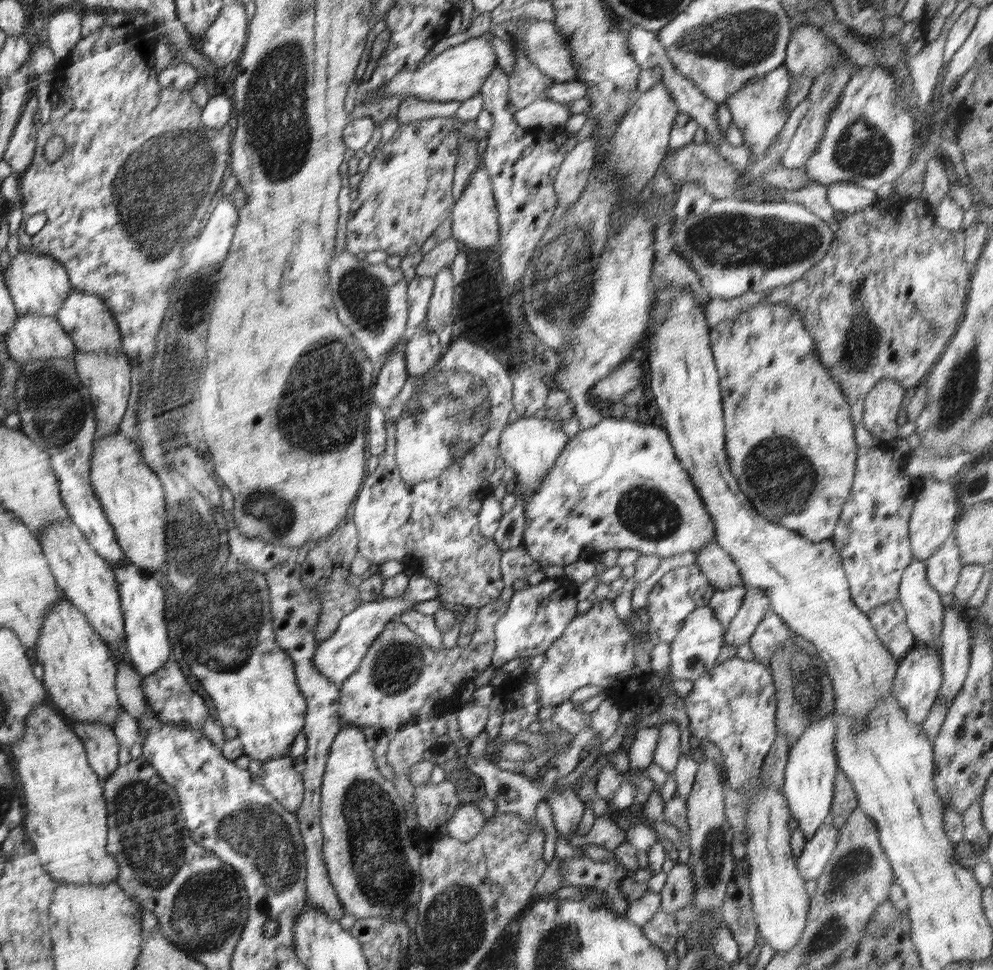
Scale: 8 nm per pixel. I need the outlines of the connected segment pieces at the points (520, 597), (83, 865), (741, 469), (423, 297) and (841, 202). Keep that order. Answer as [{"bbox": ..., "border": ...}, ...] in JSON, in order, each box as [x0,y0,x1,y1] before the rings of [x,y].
[{"bbox":[492,579,578,666],"border":[[[544,579],[536,586],[528,585],[514,592],[508,609],[495,626],[495,648],[492,666],[499,666],[516,658],[526,659],[544,654],[562,636],[566,626],[578,615],[578,599],[564,593],[568,581]]]},{"bbox":[10,700,120,885],"border":[[[48,700],[34,707],[26,719],[26,732],[10,746],[10,754],[14,756],[14,768],[18,770],[23,798],[28,808],[23,824],[28,836],[27,842],[34,842],[34,850],[38,852],[38,856],[42,856],[42,864],[46,864],[46,868],[50,868],[50,876],[54,876],[53,882],[68,880],[86,885],[115,882],[120,866],[106,850],[108,812],[103,798],[103,783],[94,768],[90,767],[84,744],[77,733],[72,732],[66,716],[60,716]]]},{"bbox":[710,303,857,542],"border":[[[758,303],[747,312],[738,314],[734,319],[722,321],[717,326],[711,327],[710,346],[720,380],[726,456],[730,470],[737,478],[740,490],[744,492],[753,507],[764,513],[767,519],[789,530],[796,531],[811,542],[831,539],[844,503],[848,500],[850,489],[852,489],[854,473],[856,472],[857,444],[854,438],[854,425],[850,416],[851,405],[842,394],[838,383],[821,363],[814,337],[804,328],[801,314],[790,303]]]},{"bbox":[404,275,434,340],"border":[[[416,275],[407,284],[407,323],[404,331],[405,340],[410,339],[416,327],[426,319],[427,309],[434,290],[434,277],[419,277]]]},{"bbox":[828,183,877,214],"border":[[[832,183],[828,187],[828,203],[839,213],[854,214],[858,210],[864,210],[873,206],[877,197],[875,191],[862,188],[856,183]]]}]

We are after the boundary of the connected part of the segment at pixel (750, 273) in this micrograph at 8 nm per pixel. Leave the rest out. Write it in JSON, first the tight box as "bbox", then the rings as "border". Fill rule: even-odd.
{"bbox":[670,197,834,300],"border":[[[736,197],[715,200],[706,212],[698,216],[687,216],[686,220],[674,221],[670,238],[674,240],[676,252],[684,256],[690,268],[702,276],[702,284],[708,286],[713,298],[730,300],[748,291],[762,293],[780,285],[788,285],[818,264],[834,238],[828,222],[807,209],[803,204],[782,200],[748,201]]]}

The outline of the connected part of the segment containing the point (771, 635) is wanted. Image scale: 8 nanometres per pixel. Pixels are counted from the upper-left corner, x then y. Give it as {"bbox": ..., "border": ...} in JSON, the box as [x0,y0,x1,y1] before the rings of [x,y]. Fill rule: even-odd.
{"bbox":[749,608,792,661],"border":[[[768,608],[764,618],[760,620],[753,635],[749,638],[750,649],[755,659],[767,661],[774,652],[787,646],[787,642],[792,639],[790,631],[791,629],[786,626],[782,617]]]}

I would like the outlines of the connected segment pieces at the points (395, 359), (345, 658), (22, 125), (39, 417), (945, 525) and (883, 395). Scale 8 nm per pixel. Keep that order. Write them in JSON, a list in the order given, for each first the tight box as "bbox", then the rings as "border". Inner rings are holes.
[{"bbox":[373,349,407,409],"border":[[[403,349],[392,351],[386,357],[382,369],[378,372],[376,383],[373,386],[373,402],[380,405],[382,409],[390,407],[392,401],[398,397],[398,393],[400,393],[407,377]]]},{"bbox":[312,575,437,687],"border":[[[411,575],[409,586],[404,597],[386,599],[379,598],[371,602],[362,602],[350,614],[347,614],[338,625],[336,631],[328,639],[323,640],[315,649],[312,662],[314,668],[328,680],[332,680],[336,686],[341,687],[360,665],[368,648],[374,639],[380,635],[386,624],[396,620],[406,610],[412,610],[414,603],[437,598],[437,585],[423,575]]]},{"bbox":[4,97,39,176],"border":[[[32,97],[22,112],[21,122],[17,124],[13,138],[6,147],[4,159],[12,167],[12,174],[22,176],[34,160],[34,144],[36,142],[36,128],[32,122],[32,114],[39,110],[37,98]]]},{"bbox":[16,358,127,568],"border":[[[74,358],[30,359],[28,363],[20,364],[16,378],[16,412],[22,419],[25,435],[52,457],[69,519],[79,526],[91,548],[106,559],[110,568],[126,563],[127,558],[117,541],[116,530],[105,516],[90,480],[96,413],[90,390],[78,376]]]},{"bbox":[909,481,959,561],"border":[[[932,481],[932,486],[920,490],[909,519],[909,540],[914,558],[925,561],[951,536],[959,515],[958,498],[949,481]]]},{"bbox":[861,379,905,443],"border":[[[894,379],[878,382],[863,399],[864,412],[861,424],[883,443],[898,437],[896,418],[902,408],[905,388]]]}]

